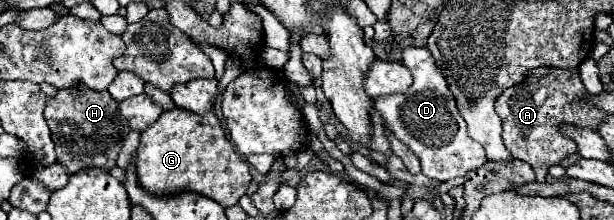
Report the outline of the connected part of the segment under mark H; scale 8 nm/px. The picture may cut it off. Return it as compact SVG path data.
M82 84L58 90L56 98L46 100L44 116L56 144L58 162L66 166L68 174L74 174L80 168L110 170L116 166L122 142L130 132L128 122L124 122L124 118L116 112L116 104L118 102L112 100L108 90L94 92L84 88Z

